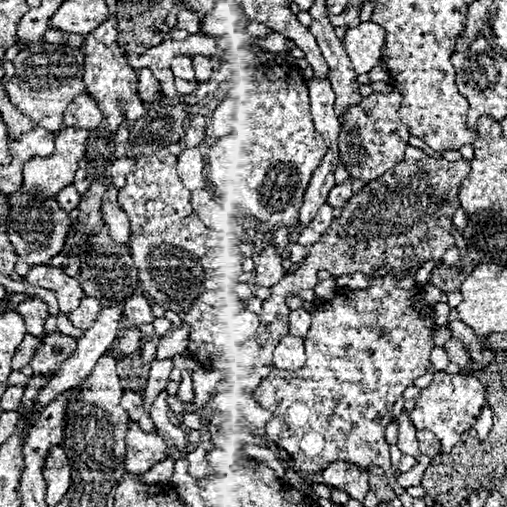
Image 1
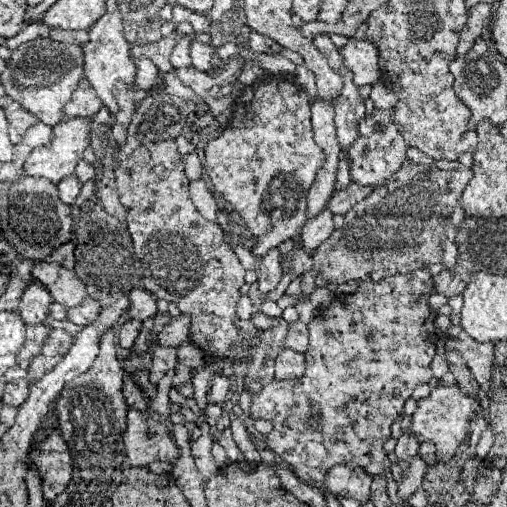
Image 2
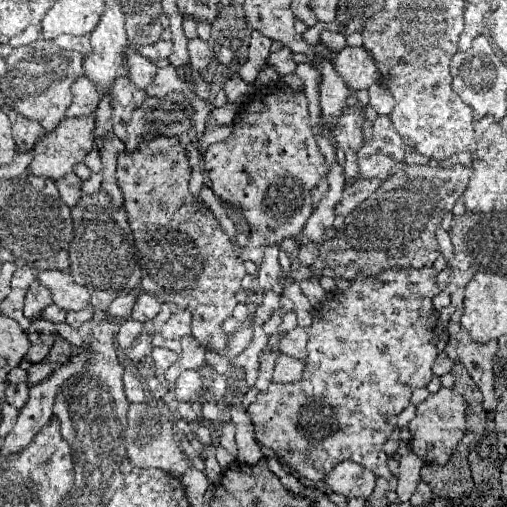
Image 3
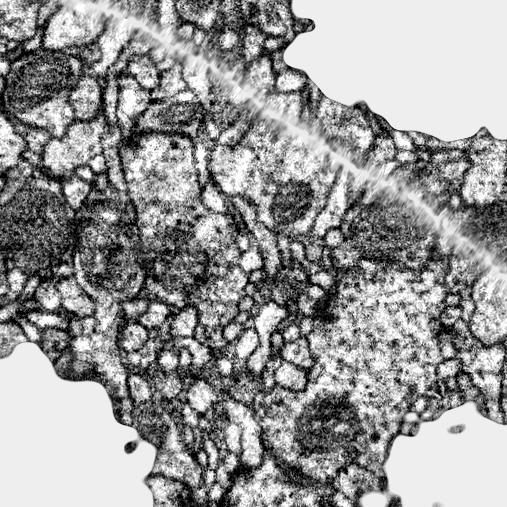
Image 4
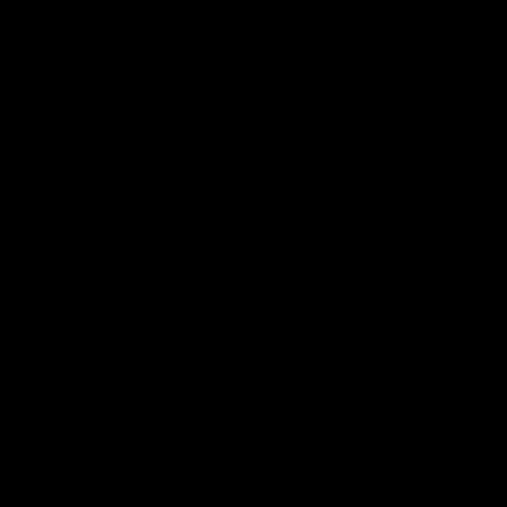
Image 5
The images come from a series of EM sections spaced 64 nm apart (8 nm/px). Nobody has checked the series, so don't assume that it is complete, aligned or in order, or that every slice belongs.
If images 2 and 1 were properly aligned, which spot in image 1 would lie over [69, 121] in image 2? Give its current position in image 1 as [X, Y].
[69, 129]

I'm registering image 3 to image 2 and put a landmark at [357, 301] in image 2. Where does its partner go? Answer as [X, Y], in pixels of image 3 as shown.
[357, 301]

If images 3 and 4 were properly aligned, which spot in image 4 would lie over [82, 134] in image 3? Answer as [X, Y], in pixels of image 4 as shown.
[87, 137]

